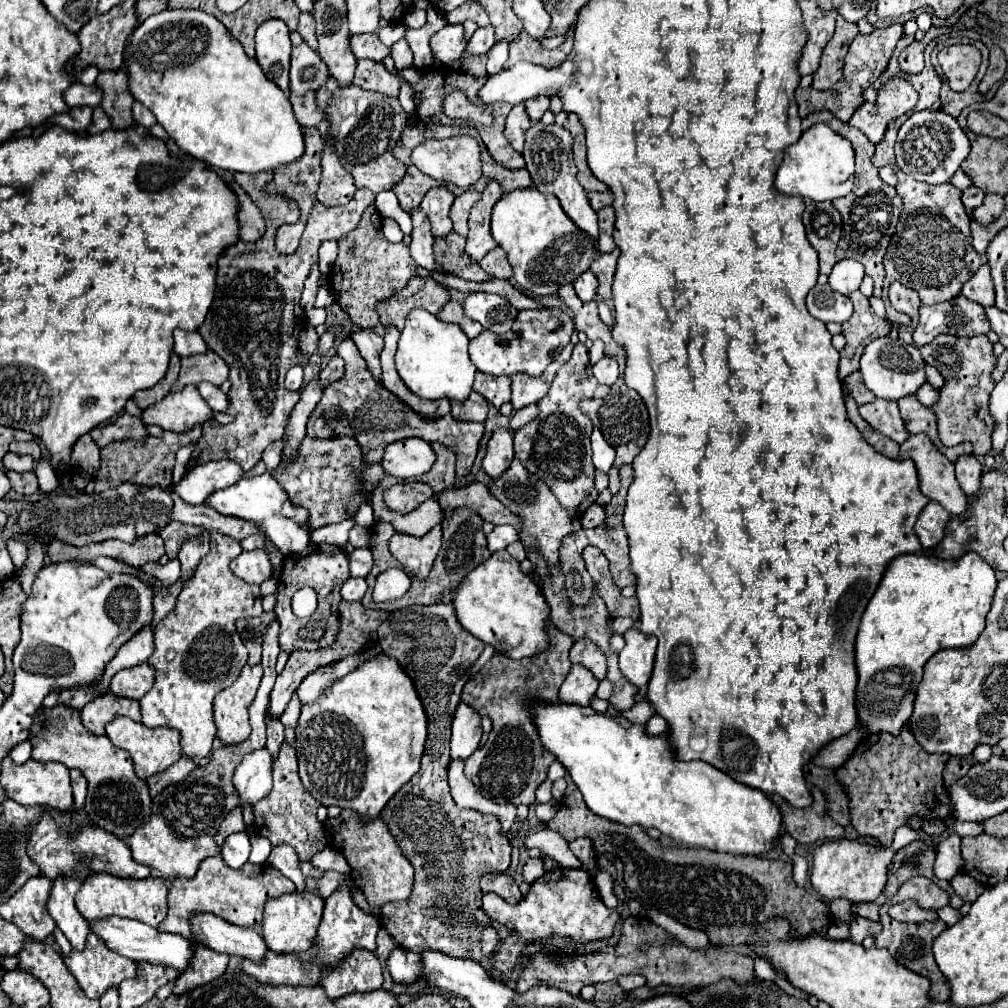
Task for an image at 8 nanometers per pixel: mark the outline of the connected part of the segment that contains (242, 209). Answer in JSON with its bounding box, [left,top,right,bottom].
[218,172,264,242]

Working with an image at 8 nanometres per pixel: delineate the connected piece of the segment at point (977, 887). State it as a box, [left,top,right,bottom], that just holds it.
[950,874,984,902]

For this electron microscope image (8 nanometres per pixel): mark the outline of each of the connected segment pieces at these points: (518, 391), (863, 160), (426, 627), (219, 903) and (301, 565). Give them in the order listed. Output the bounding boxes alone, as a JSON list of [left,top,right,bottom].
[[512,344,572,410],[802,112,902,298],[378,604,510,958],[158,856,296,938],[276,544,350,650]]

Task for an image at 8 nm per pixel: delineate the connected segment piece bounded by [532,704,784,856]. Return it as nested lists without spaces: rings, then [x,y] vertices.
[[[534,704],[532,714],[544,748],[564,764],[582,792],[586,806],[602,818],[624,826],[638,824],[642,828],[658,828],[680,846],[706,848],[734,856],[766,854],[778,844],[784,832],[782,816],[778,816],[778,808],[770,804],[766,794],[732,780],[710,764],[698,760],[676,762],[668,740],[662,736],[646,736],[644,728],[638,724],[618,718],[596,718],[590,706],[582,708],[576,704]]]

